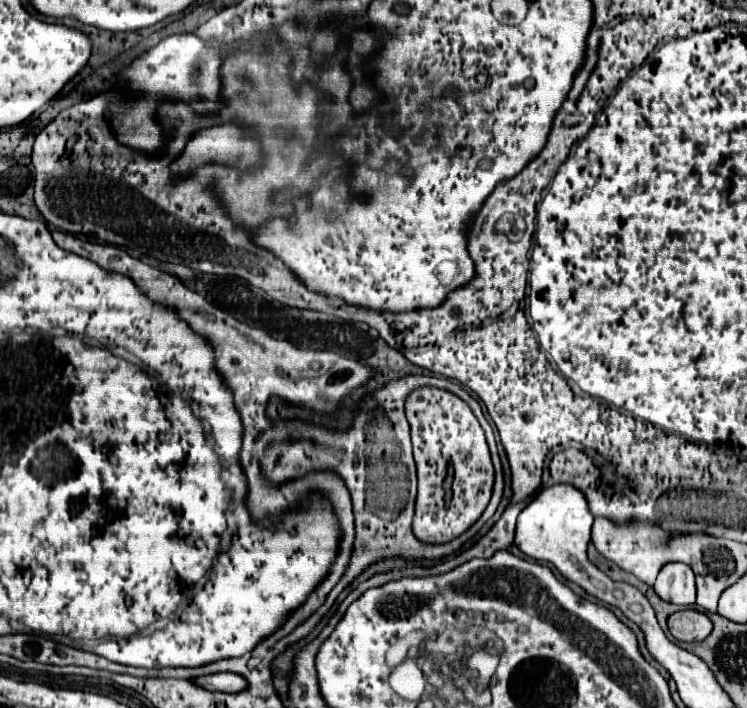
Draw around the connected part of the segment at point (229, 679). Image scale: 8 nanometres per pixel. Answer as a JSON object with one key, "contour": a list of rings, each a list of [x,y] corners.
{"contour":[[[210,674],[210,676],[200,676],[190,680],[192,684],[198,684],[200,688],[206,690],[218,690],[218,692],[240,692],[246,688],[246,680],[238,674]]]}

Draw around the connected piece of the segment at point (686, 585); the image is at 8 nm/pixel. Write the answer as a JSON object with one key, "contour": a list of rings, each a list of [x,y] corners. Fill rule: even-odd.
{"contour":[[[682,562],[664,564],[654,582],[654,590],[666,602],[678,606],[692,606],[696,602],[694,572]]]}

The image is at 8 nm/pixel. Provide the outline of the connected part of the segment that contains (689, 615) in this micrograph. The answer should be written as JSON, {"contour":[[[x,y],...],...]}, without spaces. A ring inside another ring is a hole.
{"contour":[[[686,608],[668,618],[668,630],[682,642],[698,642],[712,634],[712,620],[702,610]]]}

